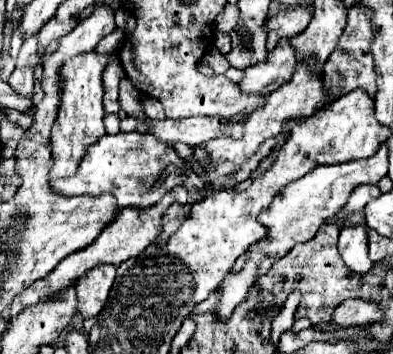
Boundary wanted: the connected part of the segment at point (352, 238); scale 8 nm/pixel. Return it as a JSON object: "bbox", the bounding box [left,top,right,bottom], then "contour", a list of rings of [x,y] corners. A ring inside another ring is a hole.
{"bbox":[339,225,373,273],"contour":[[[367,225],[343,227],[339,235],[339,253],[347,267],[357,273],[367,273],[373,267],[367,255]]]}

